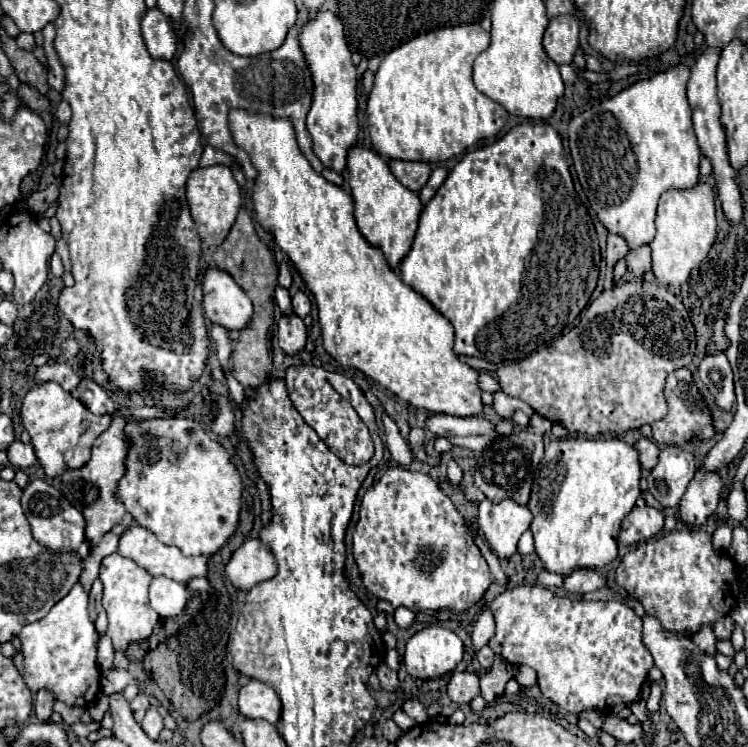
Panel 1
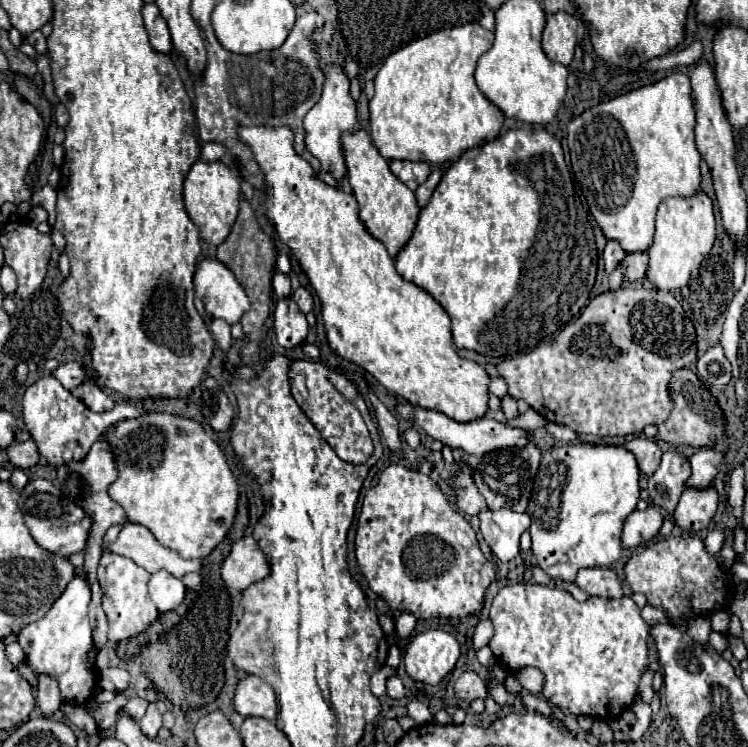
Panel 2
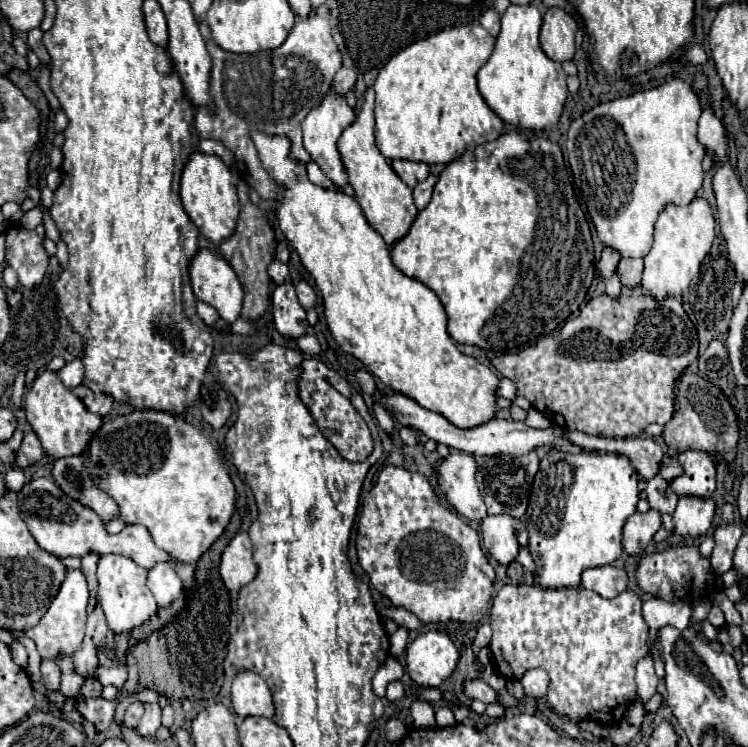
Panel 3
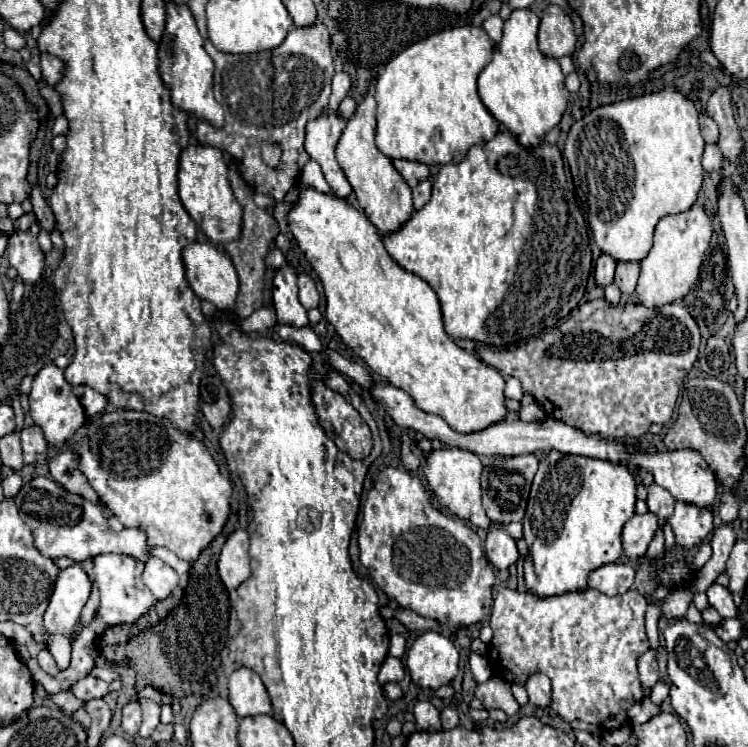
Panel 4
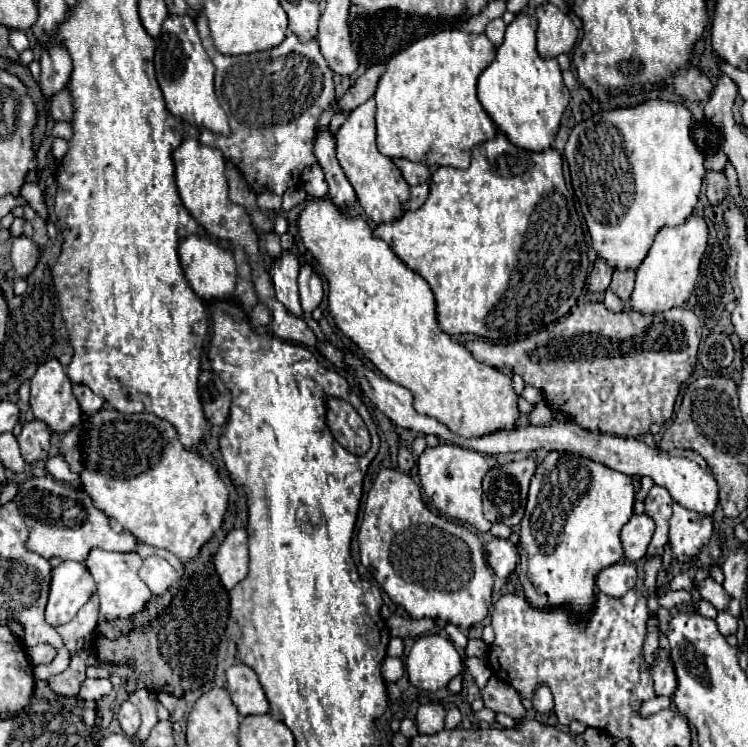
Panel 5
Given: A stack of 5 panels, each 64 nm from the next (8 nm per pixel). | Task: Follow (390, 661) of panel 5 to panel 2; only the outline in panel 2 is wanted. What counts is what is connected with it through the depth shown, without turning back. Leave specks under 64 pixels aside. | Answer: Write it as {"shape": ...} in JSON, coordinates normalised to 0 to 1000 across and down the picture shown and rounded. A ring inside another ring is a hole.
{"shape":[[[511,892],[505,900],[497,902],[497,910],[495,910],[495,918],[497,918],[497,929],[500,932],[513,932],[516,929],[516,910],[524,908],[529,902],[529,897],[524,892]]]}

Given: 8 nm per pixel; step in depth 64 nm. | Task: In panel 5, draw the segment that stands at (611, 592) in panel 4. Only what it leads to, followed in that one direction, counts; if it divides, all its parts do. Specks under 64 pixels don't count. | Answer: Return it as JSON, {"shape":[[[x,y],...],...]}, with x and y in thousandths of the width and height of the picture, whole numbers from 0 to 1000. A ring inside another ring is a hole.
{"shape":[[[824,752],[799,768],[797,784],[807,795],[829,801],[850,784],[850,776],[850,758],[845,752]]]}

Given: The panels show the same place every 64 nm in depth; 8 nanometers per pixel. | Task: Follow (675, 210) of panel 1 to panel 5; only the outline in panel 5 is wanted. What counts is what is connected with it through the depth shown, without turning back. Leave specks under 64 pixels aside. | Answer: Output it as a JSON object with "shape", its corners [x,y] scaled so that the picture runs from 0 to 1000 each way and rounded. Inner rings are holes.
{"shape":[[[925,286],[914,300],[904,305],[888,303],[877,313],[866,343],[850,361],[850,383],[842,396],[842,412],[861,420],[877,420],[890,418],[893,412],[901,410],[912,410],[928,391],[936,345],[944,335],[944,321],[947,321],[947,303],[941,292],[933,286]]]}

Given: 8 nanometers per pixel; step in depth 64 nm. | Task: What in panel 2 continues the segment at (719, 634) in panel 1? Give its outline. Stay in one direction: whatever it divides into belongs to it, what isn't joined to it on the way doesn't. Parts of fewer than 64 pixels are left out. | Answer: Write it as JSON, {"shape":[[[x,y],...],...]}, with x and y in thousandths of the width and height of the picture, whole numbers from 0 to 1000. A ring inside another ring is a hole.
{"shape":[[[960,817],[960,819],[952,819],[949,822],[949,833],[952,833],[952,843],[963,846],[963,849],[971,849],[973,846],[973,822],[968,817]]]}

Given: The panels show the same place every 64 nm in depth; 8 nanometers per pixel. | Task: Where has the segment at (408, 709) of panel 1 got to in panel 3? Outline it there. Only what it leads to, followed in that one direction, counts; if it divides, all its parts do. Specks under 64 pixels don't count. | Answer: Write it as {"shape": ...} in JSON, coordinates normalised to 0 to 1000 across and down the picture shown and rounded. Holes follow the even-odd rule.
{"shape":[[[556,937],[548,948],[551,961],[553,961],[553,972],[556,975],[580,975],[583,964],[580,964],[580,948],[575,945],[575,940],[567,937]]]}

